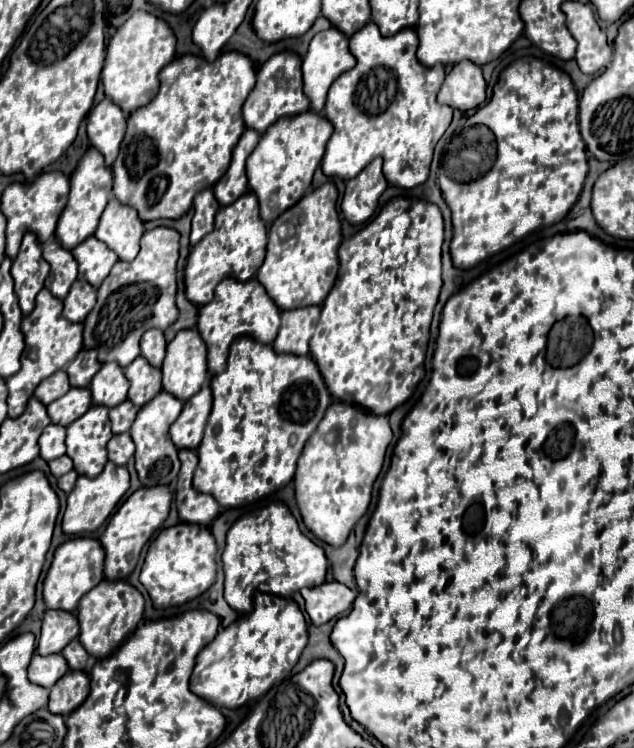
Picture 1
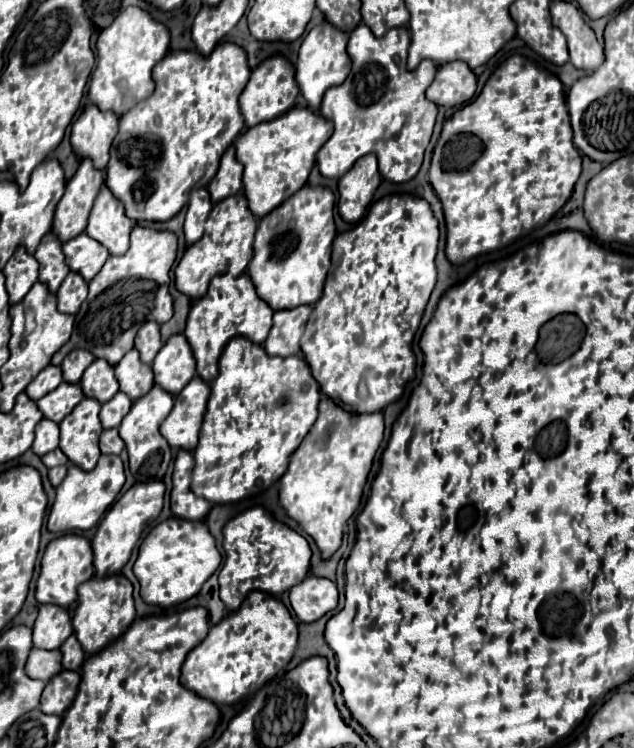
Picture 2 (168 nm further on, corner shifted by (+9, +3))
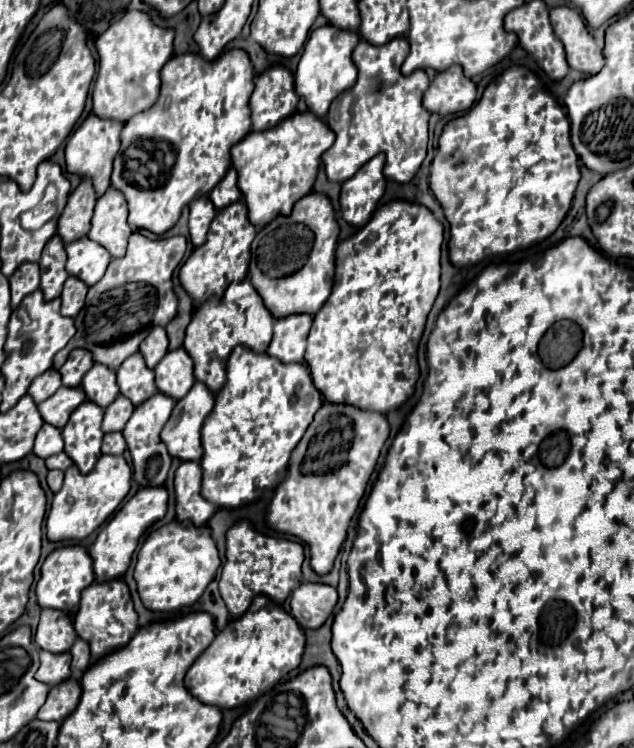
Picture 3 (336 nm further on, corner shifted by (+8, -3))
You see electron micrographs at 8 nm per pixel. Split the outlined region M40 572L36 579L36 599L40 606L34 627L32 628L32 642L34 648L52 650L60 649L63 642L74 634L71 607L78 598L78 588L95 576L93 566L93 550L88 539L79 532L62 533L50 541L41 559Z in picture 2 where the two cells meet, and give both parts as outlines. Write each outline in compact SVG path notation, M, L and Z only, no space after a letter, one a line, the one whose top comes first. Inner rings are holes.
M79 532L62 533L50 541L41 559L40 572L36 579L36 599L40 604L59 605L71 609L78 598L78 588L95 576L93 550L88 539Z
M40 604L34 627L32 642L34 648L60 649L63 642L74 634L71 611L59 605Z

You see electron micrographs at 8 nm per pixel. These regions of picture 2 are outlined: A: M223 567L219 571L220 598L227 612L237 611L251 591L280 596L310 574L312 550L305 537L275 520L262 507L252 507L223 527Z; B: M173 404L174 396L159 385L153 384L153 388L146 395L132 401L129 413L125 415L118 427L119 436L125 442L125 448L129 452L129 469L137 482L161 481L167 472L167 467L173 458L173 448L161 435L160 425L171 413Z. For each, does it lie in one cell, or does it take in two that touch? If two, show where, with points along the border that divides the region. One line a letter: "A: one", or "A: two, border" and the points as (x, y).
A: one
B: one

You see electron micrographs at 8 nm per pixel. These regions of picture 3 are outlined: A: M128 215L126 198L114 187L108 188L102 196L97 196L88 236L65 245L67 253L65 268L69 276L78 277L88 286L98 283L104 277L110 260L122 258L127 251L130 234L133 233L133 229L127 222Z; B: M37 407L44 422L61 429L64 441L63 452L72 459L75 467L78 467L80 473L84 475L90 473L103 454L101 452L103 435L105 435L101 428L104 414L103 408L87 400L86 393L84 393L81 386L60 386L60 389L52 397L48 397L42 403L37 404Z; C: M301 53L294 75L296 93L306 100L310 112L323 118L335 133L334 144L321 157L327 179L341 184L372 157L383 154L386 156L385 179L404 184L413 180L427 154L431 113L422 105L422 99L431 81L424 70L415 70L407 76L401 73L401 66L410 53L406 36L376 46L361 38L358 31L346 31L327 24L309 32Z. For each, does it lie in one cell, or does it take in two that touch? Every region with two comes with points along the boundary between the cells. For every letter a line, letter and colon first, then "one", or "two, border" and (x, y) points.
A: two, border (86, 236), (97, 242), (112, 257)
B: two, border (87, 400), (69, 416), (62, 429)
C: two, border (360, 37), (351, 52), (351, 61), (356, 70), (355, 81), (331, 101), (324, 118)

